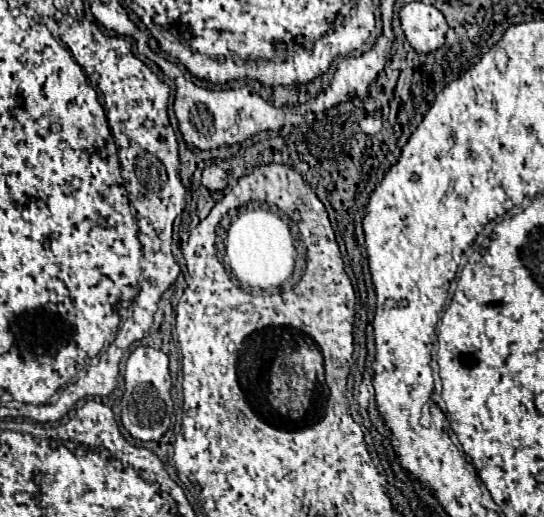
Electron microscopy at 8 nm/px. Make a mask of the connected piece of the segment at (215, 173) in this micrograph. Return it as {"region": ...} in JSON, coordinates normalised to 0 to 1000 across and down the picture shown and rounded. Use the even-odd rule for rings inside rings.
{"region":[[[386,319],[371,331],[371,354],[386,369],[408,369],[419,358],[419,335],[401,319]]]}

